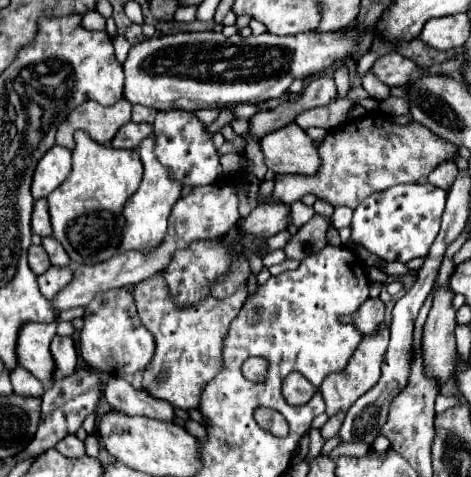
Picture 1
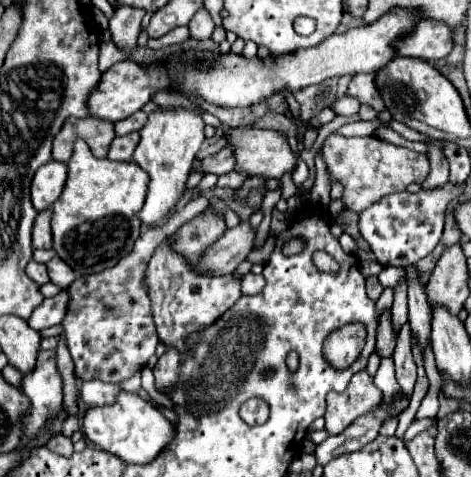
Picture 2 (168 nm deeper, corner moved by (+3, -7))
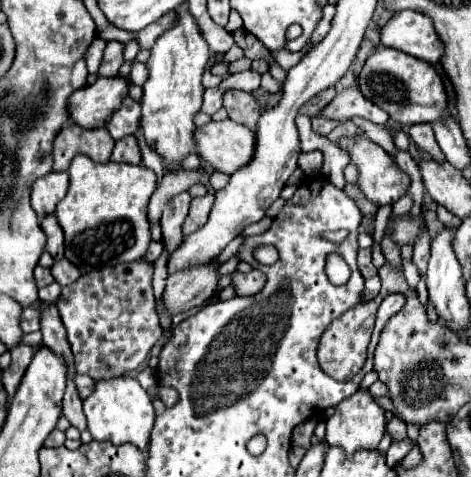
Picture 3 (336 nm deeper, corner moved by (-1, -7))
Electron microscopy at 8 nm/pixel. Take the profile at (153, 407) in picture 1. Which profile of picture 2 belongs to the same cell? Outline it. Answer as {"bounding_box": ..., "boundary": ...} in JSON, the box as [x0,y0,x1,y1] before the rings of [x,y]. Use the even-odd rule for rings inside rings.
{"bounding_box":[80,381,122,407],"boundary":[[[84,381],[80,389],[80,397],[88,407],[96,405],[108,405],[114,403],[118,391],[122,391],[120,385],[114,383],[100,383],[100,381]]]}

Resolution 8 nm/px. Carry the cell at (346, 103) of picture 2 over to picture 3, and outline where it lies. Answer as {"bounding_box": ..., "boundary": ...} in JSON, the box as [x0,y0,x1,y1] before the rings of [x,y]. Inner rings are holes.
{"bounding_box":[311,115,340,136],"boundary":[[[318,115],[311,118],[312,129],[321,136],[327,136],[340,123],[336,119],[326,119]]]}

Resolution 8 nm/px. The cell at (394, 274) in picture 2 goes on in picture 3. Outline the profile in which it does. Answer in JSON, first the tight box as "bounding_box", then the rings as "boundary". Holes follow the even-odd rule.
{"bounding_box":[362,275,381,300],"boundary":[[[378,275],[369,278],[365,282],[365,289],[362,293],[362,296],[365,300],[370,300],[373,297],[377,296],[381,289],[381,279]]]}

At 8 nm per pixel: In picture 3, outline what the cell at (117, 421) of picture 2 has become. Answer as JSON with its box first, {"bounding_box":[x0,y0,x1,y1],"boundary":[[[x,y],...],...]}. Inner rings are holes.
{"bounding_box":[84,377,154,449],"boundary":[[[132,377],[96,381],[96,391],[84,399],[84,415],[88,419],[88,431],[96,441],[110,441],[114,445],[132,443],[138,449],[148,449],[150,431],[154,427],[154,407],[150,395]]]}

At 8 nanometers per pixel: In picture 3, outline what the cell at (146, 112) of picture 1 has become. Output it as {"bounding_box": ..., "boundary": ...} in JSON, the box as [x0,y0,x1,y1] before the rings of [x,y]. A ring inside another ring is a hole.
{"bounding_box":[106,97,140,139],"boundary":[[[126,97],[122,107],[106,123],[106,129],[110,131],[110,135],[114,139],[122,139],[126,135],[136,133],[138,125],[140,125],[140,103],[136,103],[134,99]]]}

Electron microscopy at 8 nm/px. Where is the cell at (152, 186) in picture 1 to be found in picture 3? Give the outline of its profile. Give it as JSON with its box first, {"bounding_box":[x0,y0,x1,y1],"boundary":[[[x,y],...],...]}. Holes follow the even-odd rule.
{"bounding_box":[140,5,210,173],"boundary":[[[180,5],[176,13],[178,25],[160,35],[152,47],[152,55],[148,59],[150,79],[144,85],[144,97],[140,101],[144,139],[148,147],[164,159],[166,173],[170,173],[172,167],[178,167],[196,149],[194,117],[202,107],[202,73],[210,57],[208,43],[200,35],[194,17],[188,13],[188,7]]]}

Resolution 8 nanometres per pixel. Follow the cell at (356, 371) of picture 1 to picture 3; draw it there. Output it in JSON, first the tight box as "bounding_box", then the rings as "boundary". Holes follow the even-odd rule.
{"bounding_box":[326,389,386,453],"boundary":[[[358,389],[352,397],[336,405],[334,415],[326,421],[326,443],[342,447],[352,453],[360,447],[378,447],[386,427],[386,411],[378,405],[376,397],[368,389]]]}

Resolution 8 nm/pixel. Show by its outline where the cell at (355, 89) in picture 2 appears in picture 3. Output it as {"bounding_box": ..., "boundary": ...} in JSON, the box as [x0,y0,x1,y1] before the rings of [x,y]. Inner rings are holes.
{"bounding_box":[320,85,390,123],"boundary":[[[358,85],[348,87],[342,93],[338,93],[320,115],[330,117],[330,119],[338,119],[338,121],[348,121],[354,115],[360,115],[360,117],[374,121],[374,123],[388,123],[388,119],[390,119],[386,111],[382,111],[378,105],[374,105],[372,101],[368,101],[360,93]]]}

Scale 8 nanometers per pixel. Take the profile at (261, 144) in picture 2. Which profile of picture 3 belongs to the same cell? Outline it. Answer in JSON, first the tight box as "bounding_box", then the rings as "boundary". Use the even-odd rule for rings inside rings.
{"bounding_box":[196,119,256,175],"boundary":[[[230,119],[222,123],[210,121],[196,129],[196,143],[196,151],[206,165],[232,175],[252,161],[256,151],[256,131]]]}

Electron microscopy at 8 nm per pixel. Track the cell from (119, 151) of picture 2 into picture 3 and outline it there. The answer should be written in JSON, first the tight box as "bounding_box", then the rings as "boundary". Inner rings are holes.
{"bounding_box":[110,135,142,165],"boundary":[[[128,135],[128,137],[120,139],[120,141],[116,141],[110,159],[116,161],[116,163],[140,165],[142,163],[142,155],[140,155],[140,147],[138,147],[138,139],[134,135]]]}

